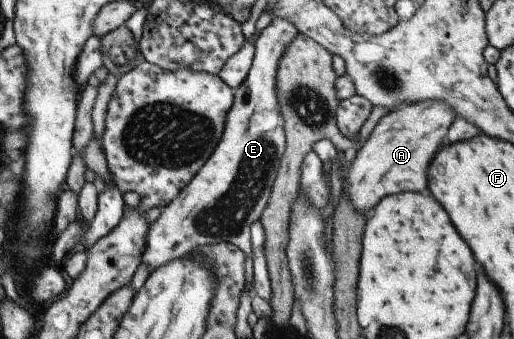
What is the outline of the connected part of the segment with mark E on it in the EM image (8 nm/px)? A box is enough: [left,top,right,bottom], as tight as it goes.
[142,19,300,274]

